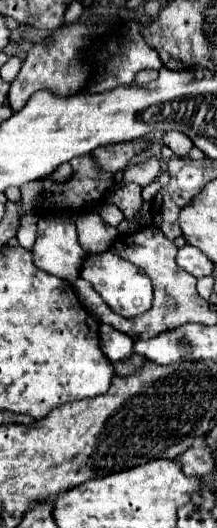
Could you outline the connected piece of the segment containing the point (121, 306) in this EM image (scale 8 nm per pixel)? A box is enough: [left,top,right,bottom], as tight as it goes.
[80,250,152,318]

